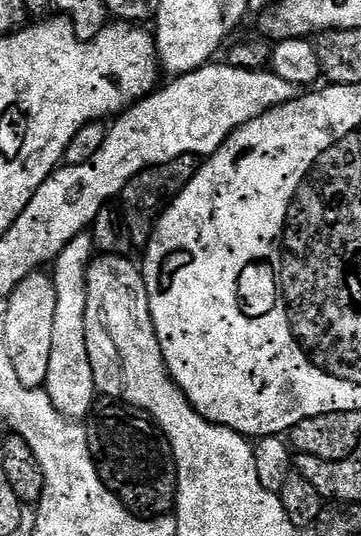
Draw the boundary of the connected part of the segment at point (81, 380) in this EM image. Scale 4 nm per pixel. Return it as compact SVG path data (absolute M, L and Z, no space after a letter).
M85 232L70 240L50 266L56 303L54 333L50 339L50 368L46 372L43 389L48 391L56 411L69 420L87 419L98 402L94 372L90 368L90 352L86 352L86 276L94 257L94 238L90 235Z

